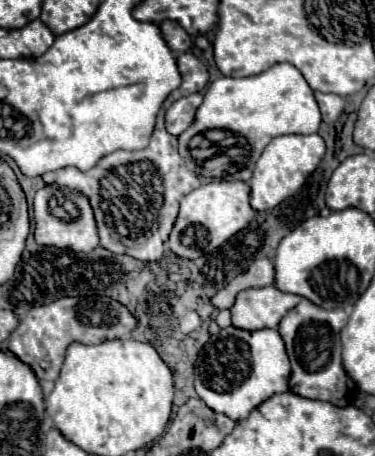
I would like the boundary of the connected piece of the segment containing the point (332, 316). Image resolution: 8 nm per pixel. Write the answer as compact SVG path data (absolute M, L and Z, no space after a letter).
M302 298L302 302L282 318L278 332L286 342L286 352L292 362L290 390L294 394L312 400L324 400L334 406L340 406L340 402L342 406L350 406L356 400L358 388L342 368L342 342L338 342L338 332L346 322L348 314L344 310L326 310L314 306L308 298Z

